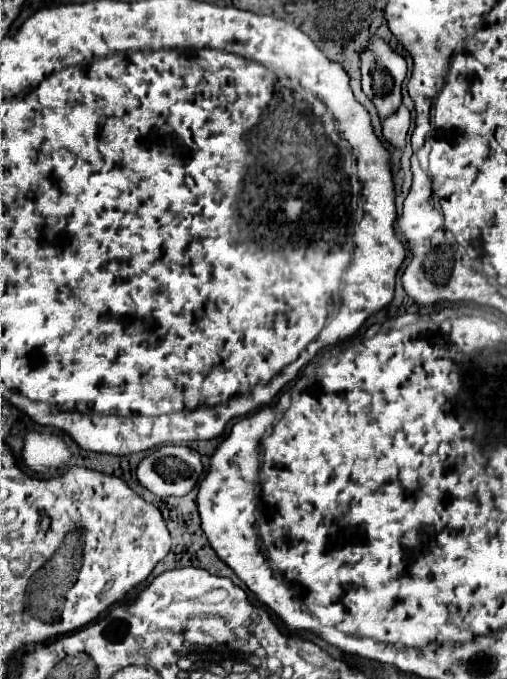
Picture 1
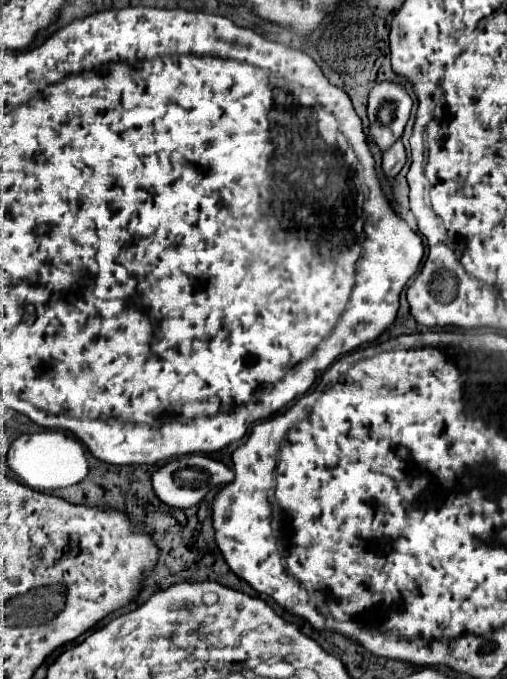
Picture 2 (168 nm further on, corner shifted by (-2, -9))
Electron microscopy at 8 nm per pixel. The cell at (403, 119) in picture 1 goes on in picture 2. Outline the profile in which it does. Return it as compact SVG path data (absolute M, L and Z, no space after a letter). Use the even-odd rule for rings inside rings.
M399 139L399 141L395 141L385 153L383 153L383 173L387 175L387 177L395 177L401 169L403 169L403 165L405 165L405 161L407 161L407 153L405 153L405 147L403 147L403 141Z

